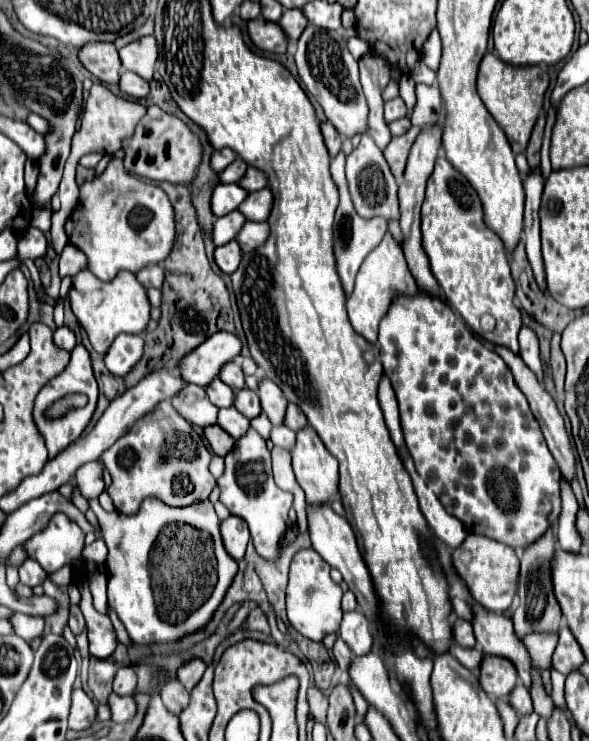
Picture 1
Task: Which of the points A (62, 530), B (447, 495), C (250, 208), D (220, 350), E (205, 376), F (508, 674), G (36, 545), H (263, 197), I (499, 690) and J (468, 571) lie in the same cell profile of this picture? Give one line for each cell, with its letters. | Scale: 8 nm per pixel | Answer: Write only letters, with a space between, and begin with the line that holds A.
A G
B
C H
D E
F I
J

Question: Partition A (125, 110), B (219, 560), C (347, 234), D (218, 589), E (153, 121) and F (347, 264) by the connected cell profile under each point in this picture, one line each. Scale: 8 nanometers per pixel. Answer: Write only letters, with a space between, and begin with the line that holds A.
A
B D
C F
E

